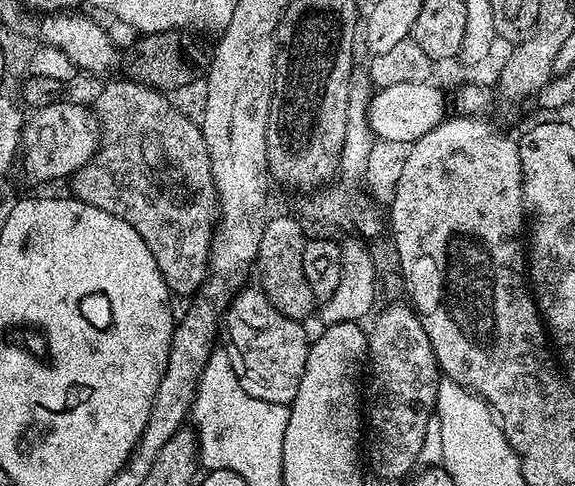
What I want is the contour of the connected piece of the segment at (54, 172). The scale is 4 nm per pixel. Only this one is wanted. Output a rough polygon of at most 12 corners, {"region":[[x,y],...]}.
{"region":[[66,100],[23,123],[21,166],[70,179],[99,147],[99,123]]}

